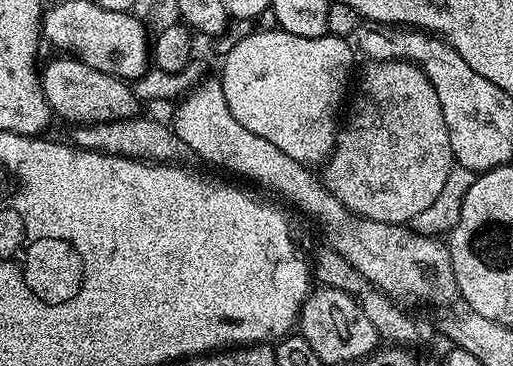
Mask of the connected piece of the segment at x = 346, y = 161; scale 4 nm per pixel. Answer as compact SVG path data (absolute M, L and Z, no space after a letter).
M390 60L372 61L366 67L351 105L351 114L348 117L346 114L345 124L335 138L335 150L322 166L321 184L337 195L350 213L377 219L377 223L407 225L411 217L433 203L449 177L453 166L449 127L445 127L437 91L419 66L412 61Z

